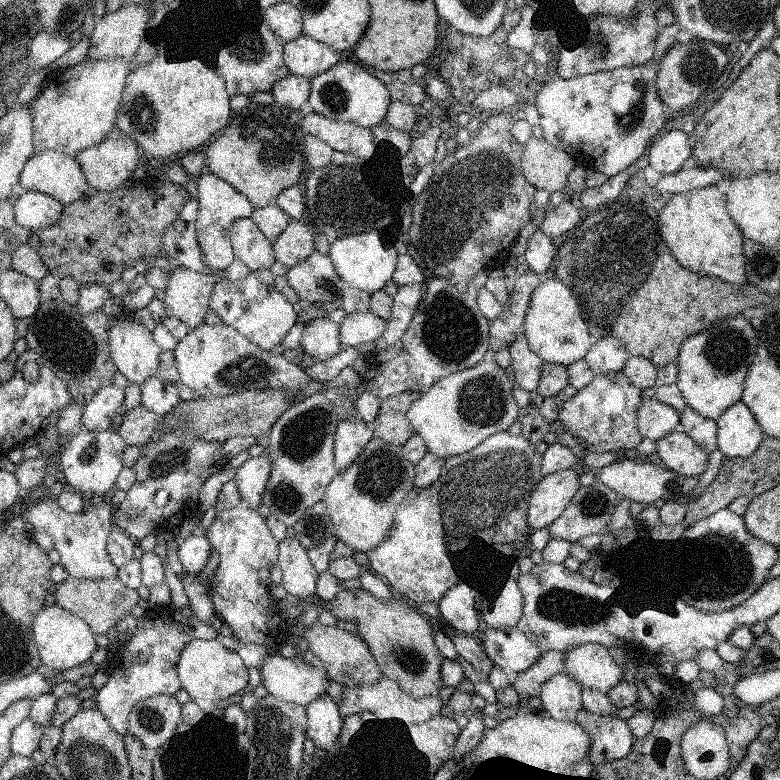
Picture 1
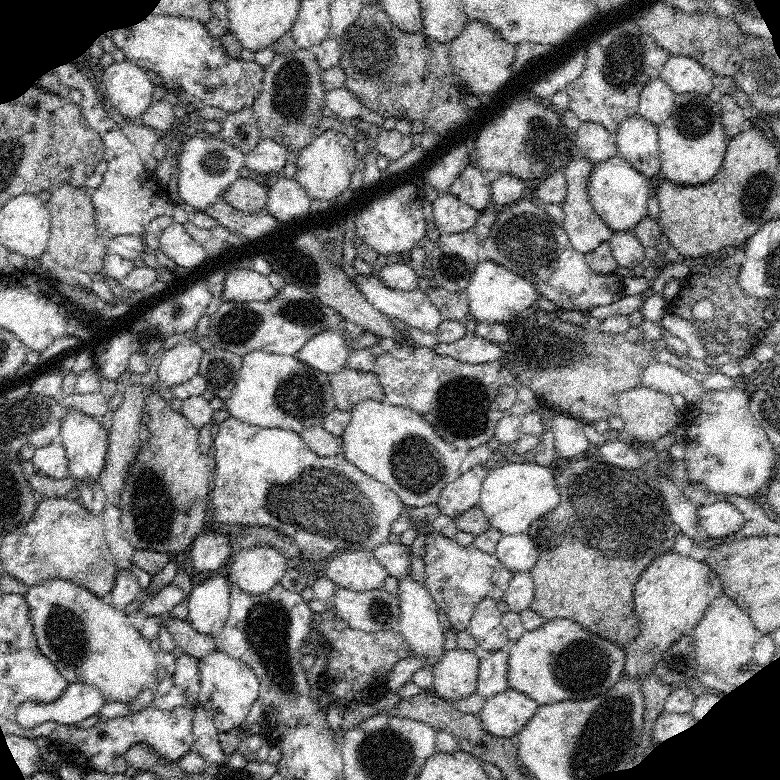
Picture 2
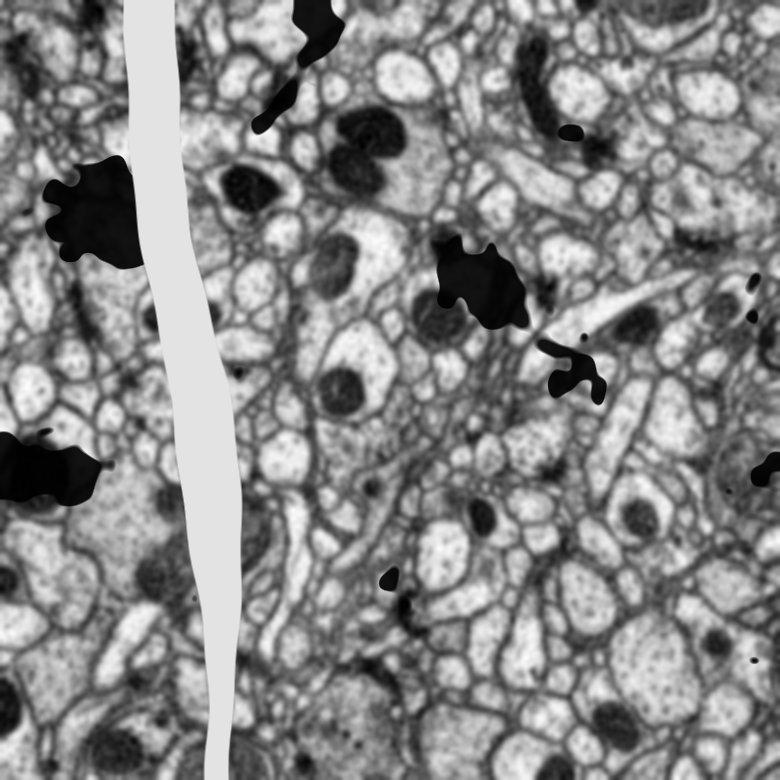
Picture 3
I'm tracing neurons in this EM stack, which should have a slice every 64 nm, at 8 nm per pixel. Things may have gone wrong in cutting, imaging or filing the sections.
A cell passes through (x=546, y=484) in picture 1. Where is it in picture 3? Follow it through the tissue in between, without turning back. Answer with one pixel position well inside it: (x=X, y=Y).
(x=255, y=282)

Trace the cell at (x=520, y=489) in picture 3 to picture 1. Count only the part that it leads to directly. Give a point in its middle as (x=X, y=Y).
(x=298, y=243)

